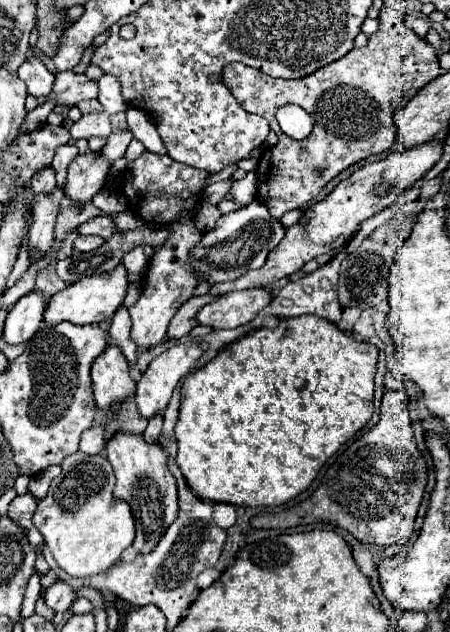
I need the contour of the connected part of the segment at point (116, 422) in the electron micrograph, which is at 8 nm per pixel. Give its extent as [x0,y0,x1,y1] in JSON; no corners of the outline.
[105,395,147,441]

